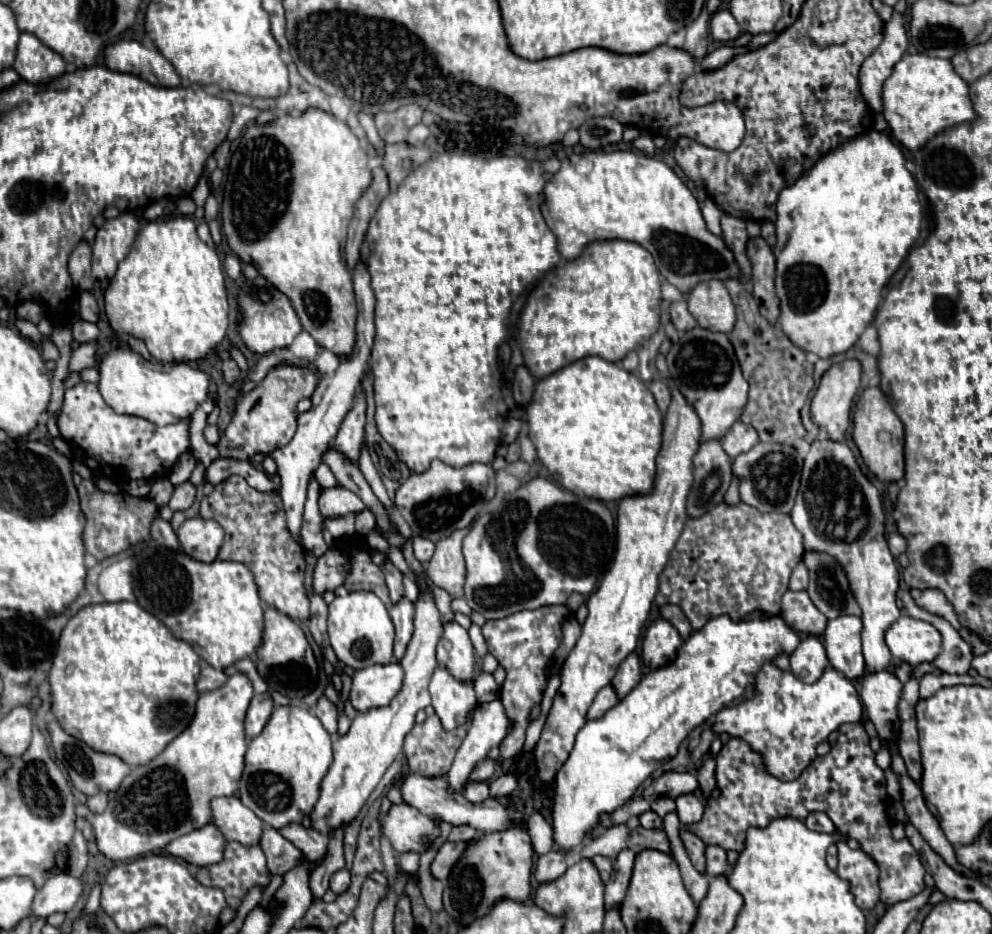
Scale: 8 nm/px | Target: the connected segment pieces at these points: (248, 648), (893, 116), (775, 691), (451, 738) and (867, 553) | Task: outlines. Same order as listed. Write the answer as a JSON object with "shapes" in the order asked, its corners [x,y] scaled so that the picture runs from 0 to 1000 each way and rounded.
{"shapes":[[[[153,580],[137,582],[131,589],[131,595],[135,600],[133,612],[137,645],[149,655],[153,655],[161,666],[165,666],[177,683],[190,687],[206,709],[210,709],[216,715],[230,715],[244,704],[252,704],[260,696],[266,677],[266,651],[254,612],[246,604],[226,600],[216,600],[208,604],[188,595],[183,589],[175,591],[159,582],[155,582],[153,589]]],[[[911,58],[901,71],[899,81],[891,90],[891,126],[899,143],[917,161],[929,158],[946,141],[984,126],[976,88],[972,88],[958,64],[940,62],[933,58]]],[[[770,711],[762,724],[762,745],[744,756],[730,758],[722,764],[722,786],[736,786],[756,797],[766,807],[774,829],[786,835],[802,835],[823,809],[823,799],[853,773],[869,771],[869,752],[861,732],[835,713],[821,732],[810,732],[798,719],[790,719],[780,711]]],[[[433,767],[425,775],[417,775],[407,792],[407,809],[411,812],[413,827],[431,833],[448,831],[456,820],[456,812],[464,801],[470,782],[472,775],[450,784],[446,782],[442,767]]],[[[823,469],[810,490],[808,518],[798,544],[798,559],[810,574],[813,589],[835,591],[851,608],[865,649],[869,651],[869,692],[877,719],[893,717],[899,700],[891,687],[891,679],[907,653],[903,649],[903,625],[907,621],[901,595],[891,576],[891,546],[887,527],[869,507],[861,484],[853,473]]]]}

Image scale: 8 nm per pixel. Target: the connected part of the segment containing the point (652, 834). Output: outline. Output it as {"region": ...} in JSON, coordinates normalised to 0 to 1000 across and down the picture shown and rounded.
{"region":[[[643,887],[635,889],[633,895],[635,906],[647,906],[647,908],[659,908],[665,912],[675,912],[675,901],[669,893],[669,889],[647,889],[647,895],[643,895]]]}

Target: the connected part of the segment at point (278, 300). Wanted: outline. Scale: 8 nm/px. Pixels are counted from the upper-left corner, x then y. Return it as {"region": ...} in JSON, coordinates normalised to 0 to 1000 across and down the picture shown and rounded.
{"region":[[[264,296],[256,300],[246,300],[240,310],[240,325],[244,334],[244,347],[242,347],[242,362],[250,370],[250,375],[258,379],[270,379],[280,373],[288,373],[294,368],[296,360],[304,353],[304,347],[290,321],[290,317],[282,315],[270,300]]]}

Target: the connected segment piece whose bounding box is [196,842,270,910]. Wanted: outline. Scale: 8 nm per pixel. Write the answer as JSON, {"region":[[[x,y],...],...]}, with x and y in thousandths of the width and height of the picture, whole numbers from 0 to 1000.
{"region":[[[230,901],[226,921],[204,929],[198,938],[206,949],[224,951],[232,972],[240,972],[246,957],[258,946],[270,946],[272,936],[268,931],[266,912],[262,906],[248,908],[240,901]]]}

